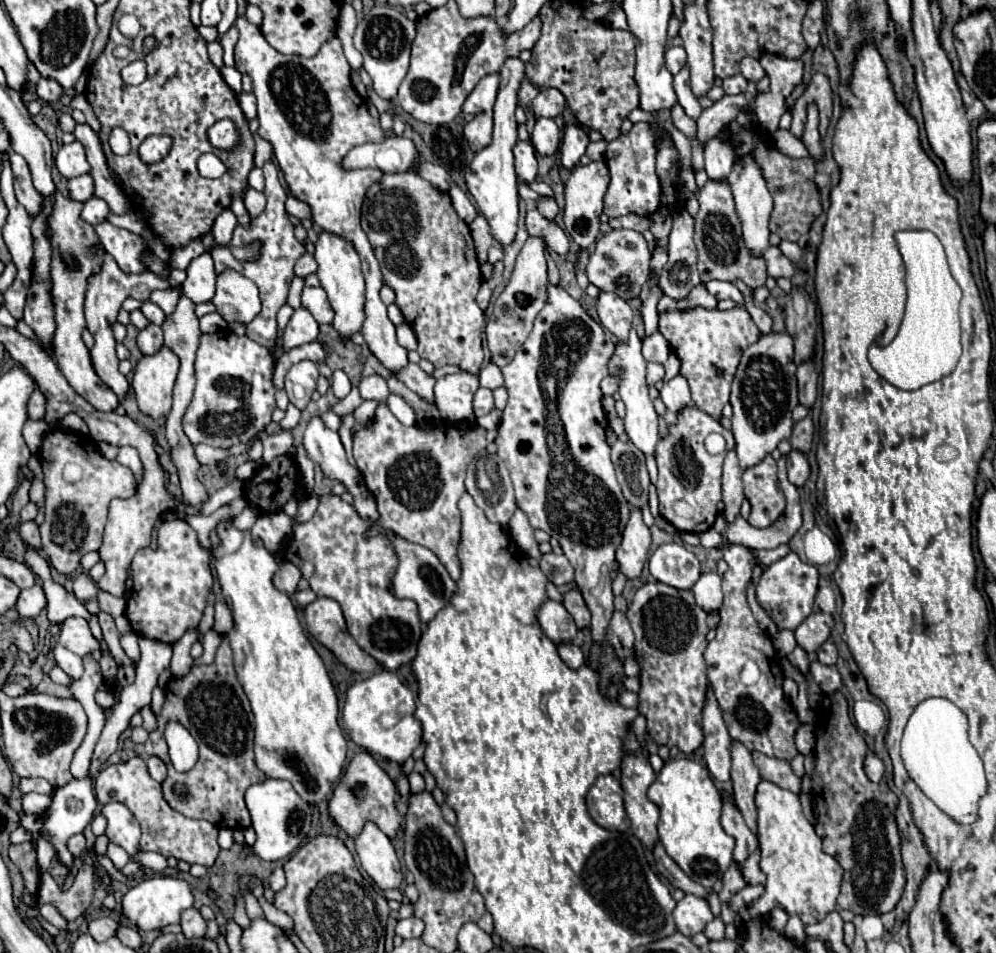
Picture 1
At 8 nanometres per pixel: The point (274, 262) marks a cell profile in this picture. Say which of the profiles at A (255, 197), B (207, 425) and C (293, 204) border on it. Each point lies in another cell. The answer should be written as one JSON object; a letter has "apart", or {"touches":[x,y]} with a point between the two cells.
{"A":{"touches":[264,207]},"B":{"touches":[259,344]},"C":{"touches":[285,206]}}

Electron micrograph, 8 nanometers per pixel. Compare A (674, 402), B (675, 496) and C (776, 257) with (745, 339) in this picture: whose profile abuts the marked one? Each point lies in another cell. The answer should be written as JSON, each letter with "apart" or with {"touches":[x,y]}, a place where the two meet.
{"A":{"touches":[688,386]},"B":{"touches":[705,412]},"C":"apart"}

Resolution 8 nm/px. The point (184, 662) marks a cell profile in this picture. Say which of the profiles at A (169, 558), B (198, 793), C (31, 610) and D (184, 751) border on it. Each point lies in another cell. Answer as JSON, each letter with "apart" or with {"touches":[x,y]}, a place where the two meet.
{"A":{"touches":[184,633]},"B":{"touches":[183,675]},"C":"apart","D":"apart"}

